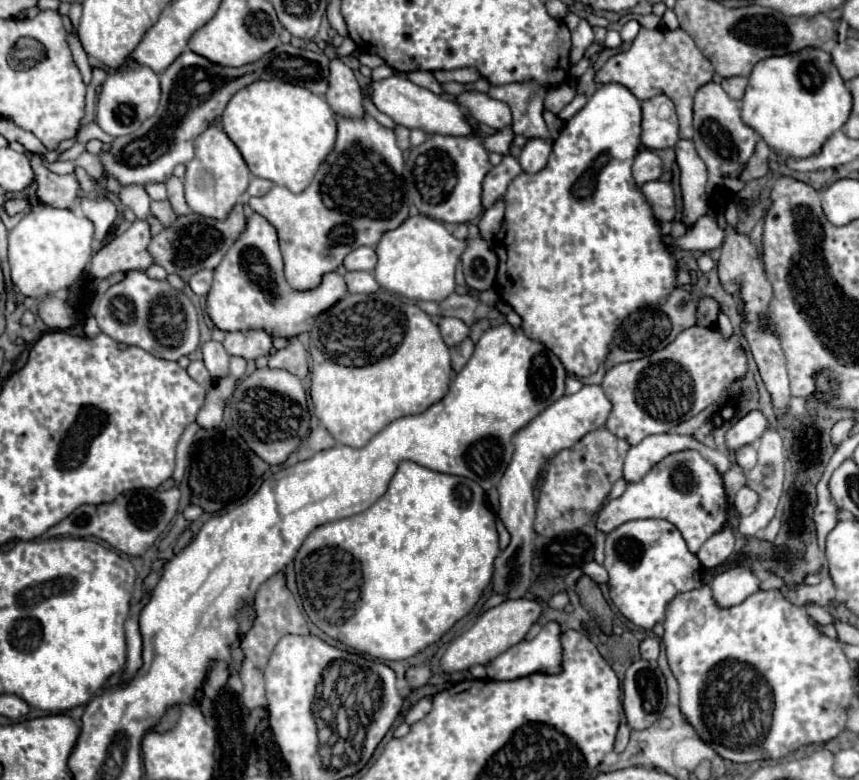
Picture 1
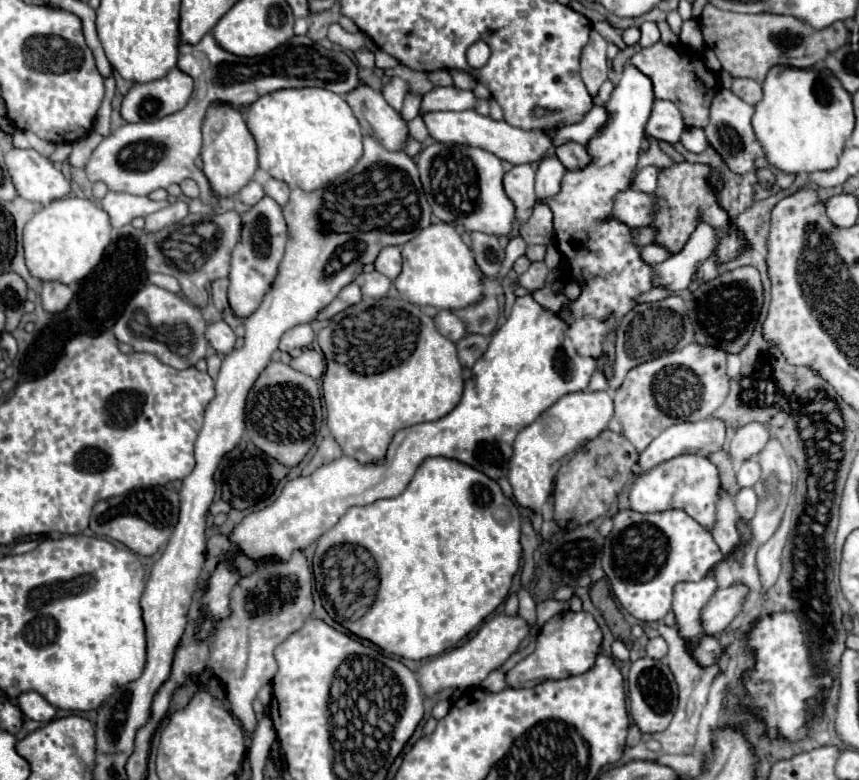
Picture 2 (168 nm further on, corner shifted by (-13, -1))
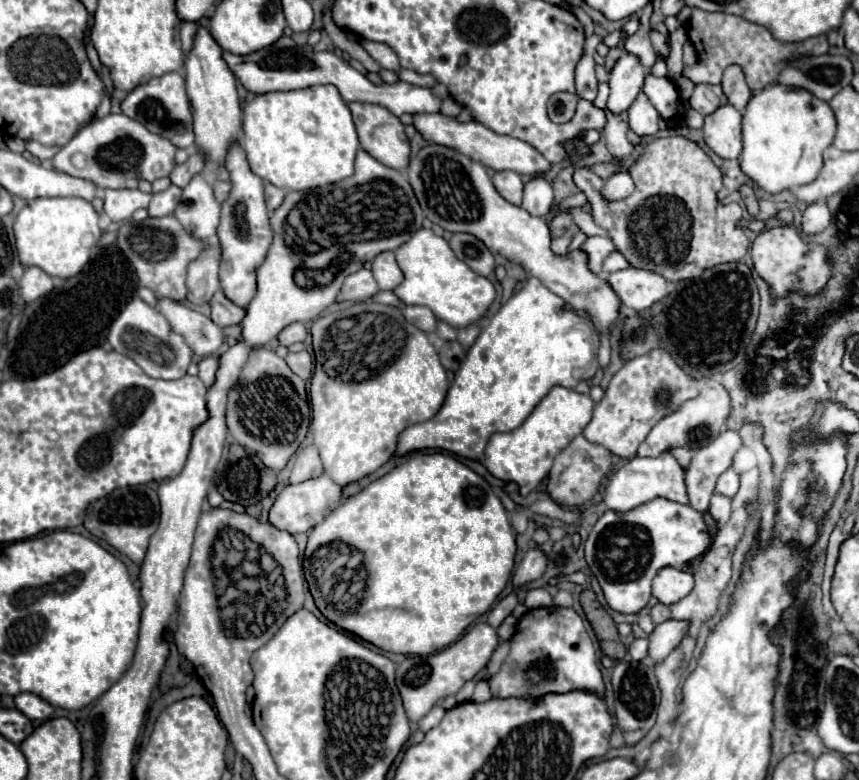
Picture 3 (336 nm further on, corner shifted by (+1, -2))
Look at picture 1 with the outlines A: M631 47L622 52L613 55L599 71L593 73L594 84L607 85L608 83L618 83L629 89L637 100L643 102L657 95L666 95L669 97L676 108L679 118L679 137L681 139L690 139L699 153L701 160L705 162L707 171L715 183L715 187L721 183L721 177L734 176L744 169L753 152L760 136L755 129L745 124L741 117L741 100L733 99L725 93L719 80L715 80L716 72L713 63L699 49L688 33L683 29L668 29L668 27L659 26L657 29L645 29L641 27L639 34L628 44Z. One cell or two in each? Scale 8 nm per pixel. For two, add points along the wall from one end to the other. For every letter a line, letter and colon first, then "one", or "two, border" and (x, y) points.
A: two, border (714, 79), (705, 82), (693, 95), (692, 139)

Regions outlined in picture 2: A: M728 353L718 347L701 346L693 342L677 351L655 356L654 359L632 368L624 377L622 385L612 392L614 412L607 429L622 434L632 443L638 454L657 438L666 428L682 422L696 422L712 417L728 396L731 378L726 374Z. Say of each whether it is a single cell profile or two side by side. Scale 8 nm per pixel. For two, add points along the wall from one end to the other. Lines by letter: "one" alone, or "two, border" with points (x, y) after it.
A: one

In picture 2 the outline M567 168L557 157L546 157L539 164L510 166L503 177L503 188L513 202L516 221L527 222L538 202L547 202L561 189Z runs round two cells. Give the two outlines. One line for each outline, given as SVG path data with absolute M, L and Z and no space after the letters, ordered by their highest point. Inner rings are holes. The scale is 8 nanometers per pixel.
M546 157L536 164L535 194L539 202L547 202L561 189L562 179L567 174L567 168L557 157Z
M530 164L510 166L503 177L503 188L513 202L516 210L516 221L527 222L534 206L539 202L535 194L535 169Z

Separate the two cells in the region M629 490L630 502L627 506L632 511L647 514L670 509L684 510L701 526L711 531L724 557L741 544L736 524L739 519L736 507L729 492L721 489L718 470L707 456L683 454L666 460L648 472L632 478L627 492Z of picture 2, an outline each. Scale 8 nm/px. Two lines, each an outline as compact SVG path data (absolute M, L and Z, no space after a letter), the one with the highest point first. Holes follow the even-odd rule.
M683 454L666 460L648 472L632 478L627 492L629 490L630 502L627 506L632 511L647 514L670 509L684 510L708 531L714 528L721 482L716 466L707 456Z
M721 489L718 494L716 523L714 523L711 534L724 557L727 557L741 544L736 524L738 519L738 513L729 492Z

